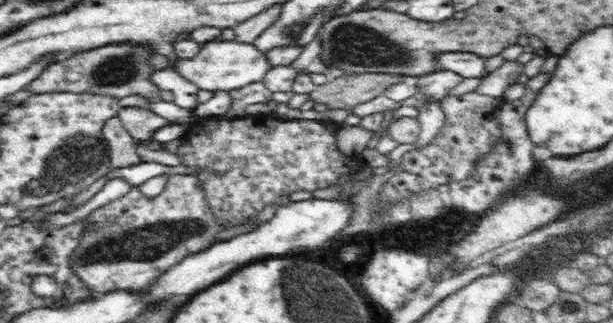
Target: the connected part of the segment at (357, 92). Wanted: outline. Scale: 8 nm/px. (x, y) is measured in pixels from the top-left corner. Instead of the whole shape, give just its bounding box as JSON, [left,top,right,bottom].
[310,74,406,111]

